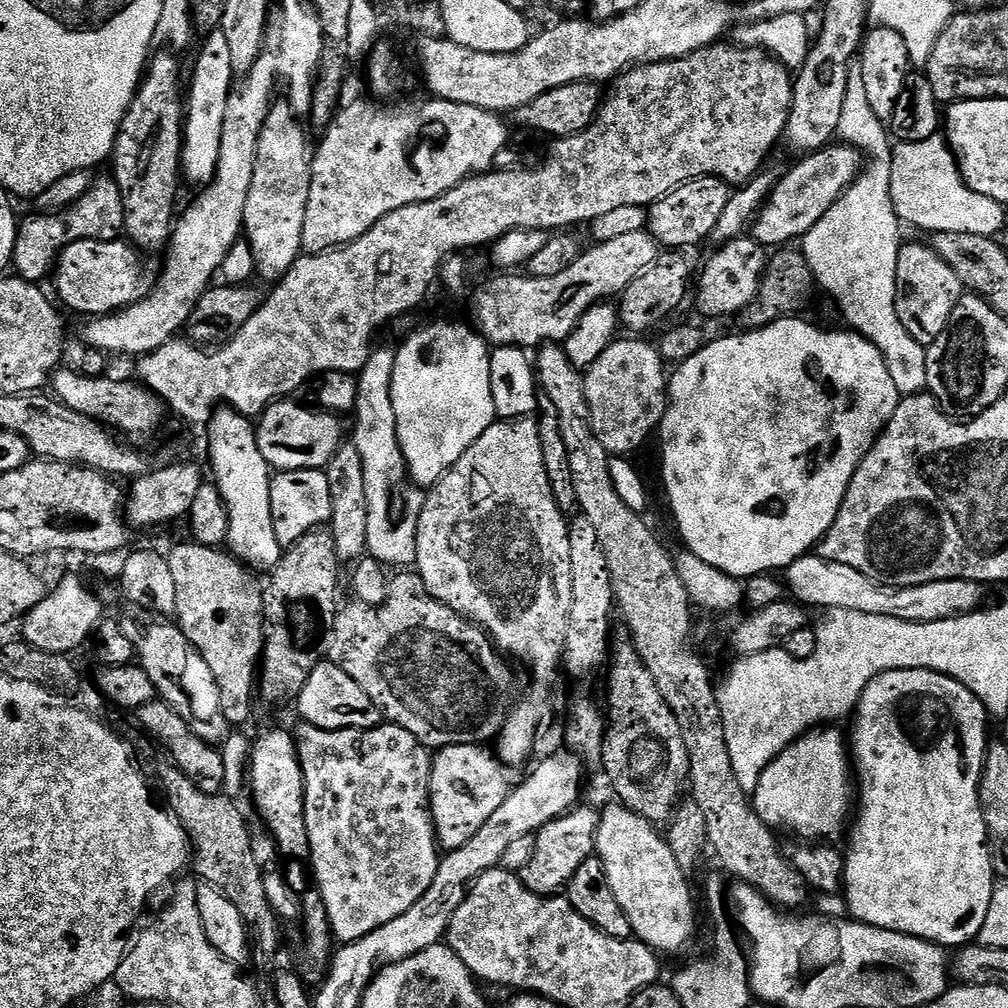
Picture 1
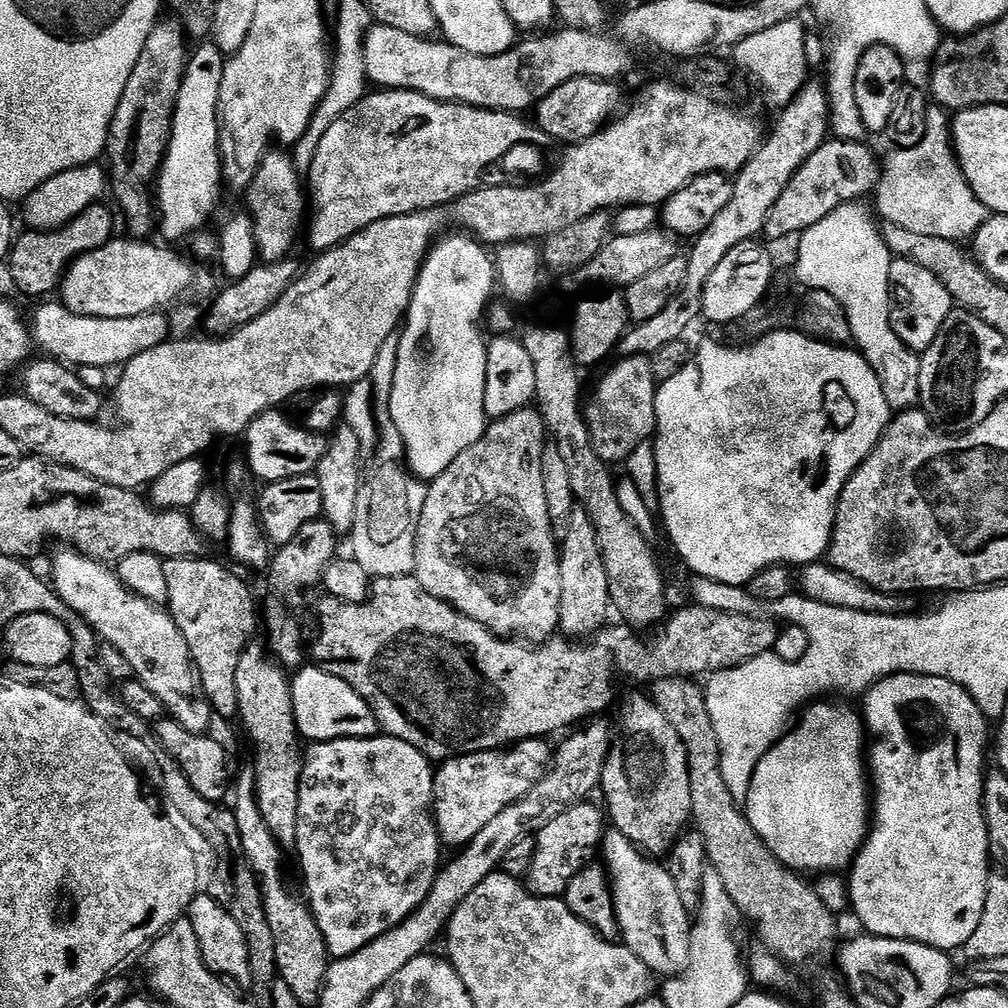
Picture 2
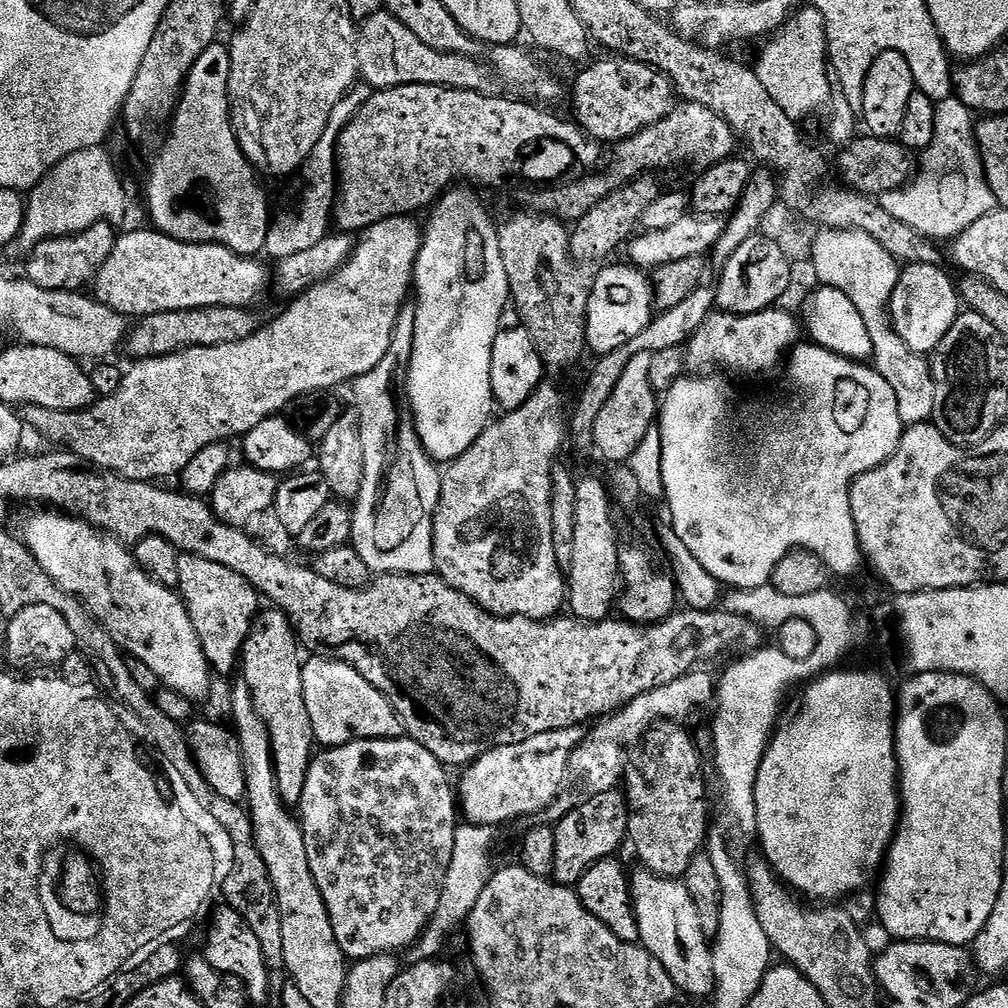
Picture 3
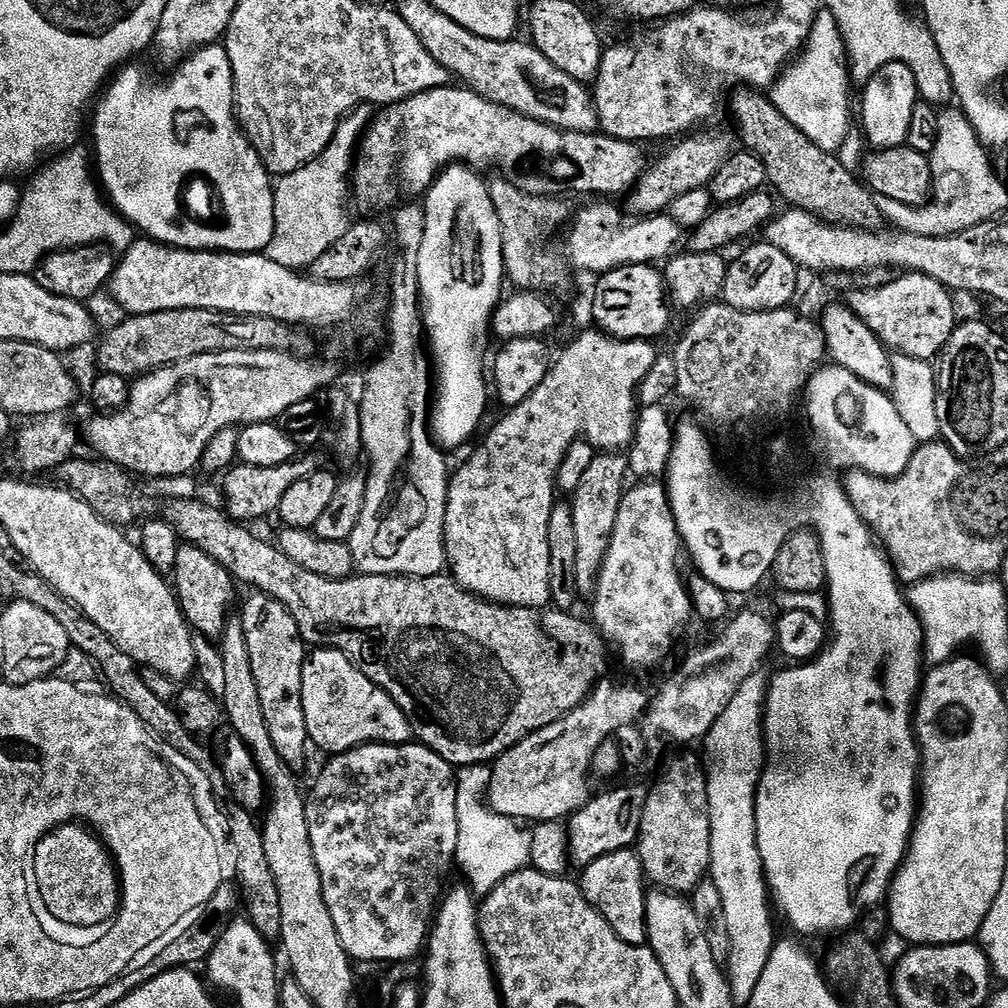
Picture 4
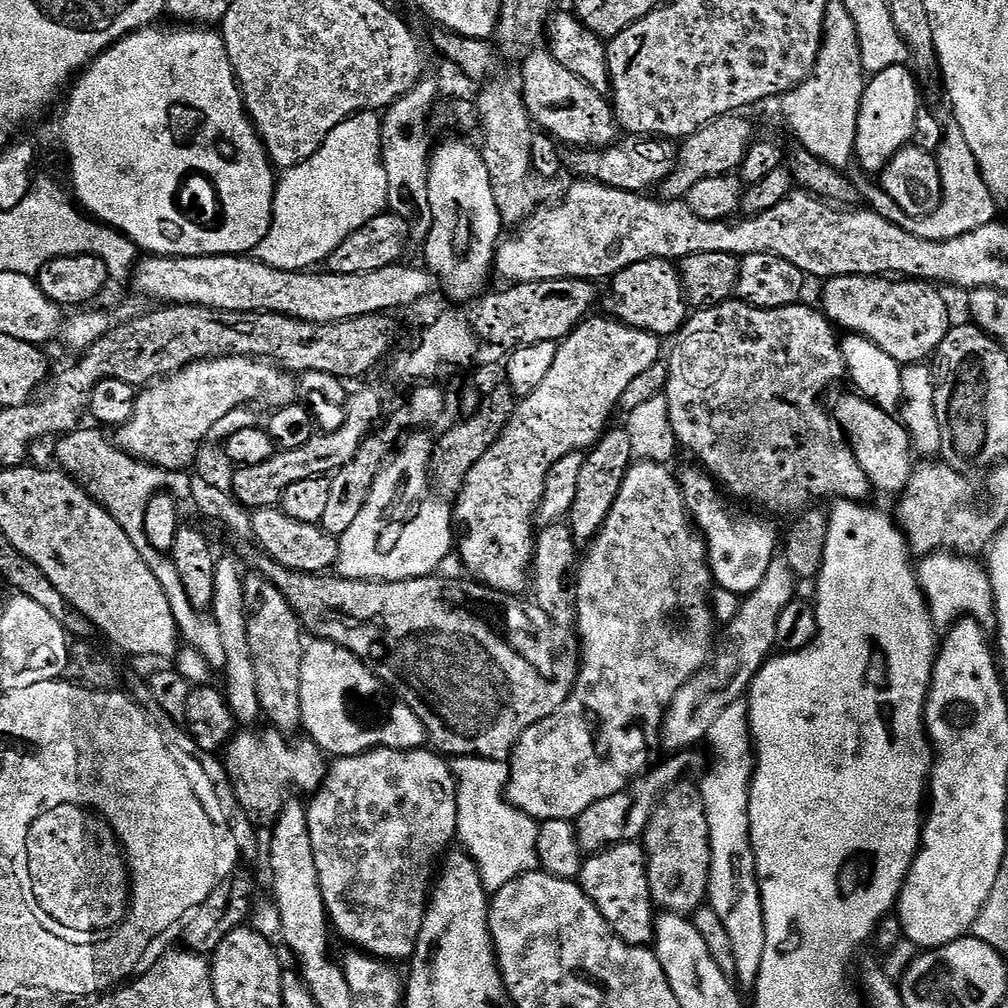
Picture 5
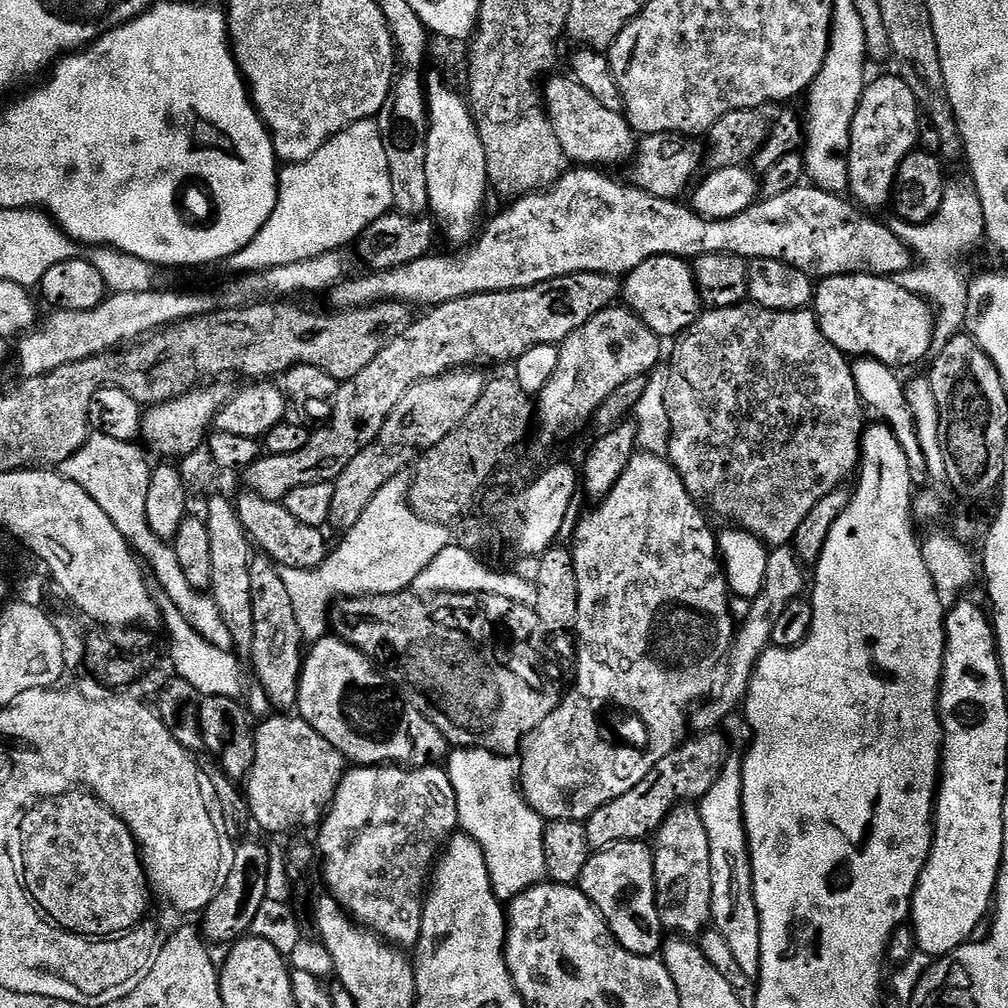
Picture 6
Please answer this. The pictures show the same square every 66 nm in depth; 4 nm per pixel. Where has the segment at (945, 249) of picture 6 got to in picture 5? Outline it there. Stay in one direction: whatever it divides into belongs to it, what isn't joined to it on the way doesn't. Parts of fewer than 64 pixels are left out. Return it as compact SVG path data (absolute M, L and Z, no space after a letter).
M955 122L949 123L944 130L944 141L939 152L935 153L936 161L940 167L940 177L942 178L942 198L940 205L935 208L928 216L908 216L896 205L890 198L890 194L886 194L879 183L872 184L867 175L863 171L856 170L856 173L851 173L850 179L852 187L856 189L857 197L861 201L865 200L867 207L871 211L876 212L882 218L886 218L890 222L894 222L898 226L902 226L902 230L906 230L910 234L914 234L923 240L949 240L950 238L958 238L962 234L970 234L970 230L978 230L978 226L986 226L993 223L997 219L998 209L994 198L990 194L990 190L986 186L986 182L982 178L982 174L978 170L978 162L974 158L970 146L966 142L966 137L962 135L962 130Z

